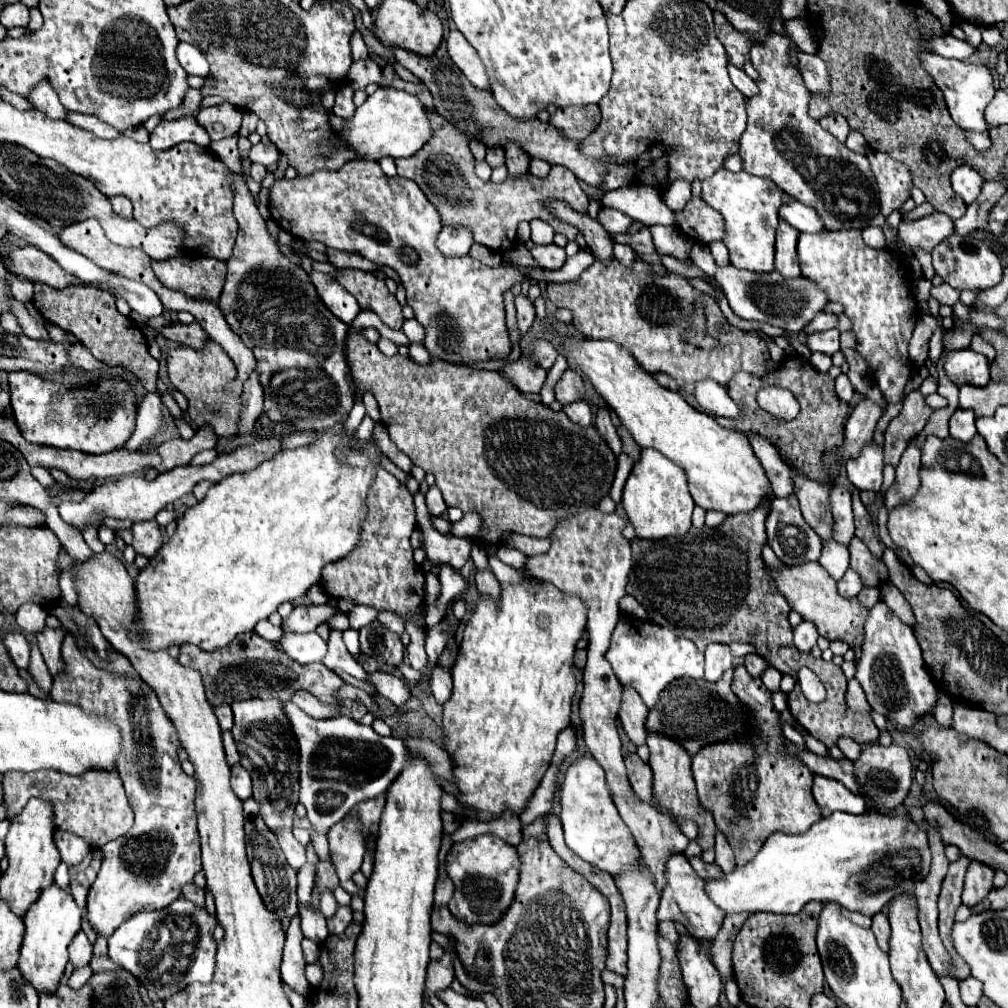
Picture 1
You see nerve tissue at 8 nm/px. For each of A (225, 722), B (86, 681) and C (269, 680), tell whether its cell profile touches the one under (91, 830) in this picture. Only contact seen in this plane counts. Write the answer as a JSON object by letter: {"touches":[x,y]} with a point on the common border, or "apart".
{"A":"apart","B":{"touches":[128,804]},"C":"apart"}

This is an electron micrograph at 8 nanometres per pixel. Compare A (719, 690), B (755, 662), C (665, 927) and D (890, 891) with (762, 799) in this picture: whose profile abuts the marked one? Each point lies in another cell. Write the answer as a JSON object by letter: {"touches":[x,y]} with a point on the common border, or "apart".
{"A":{"touches":[746,706]},"B":{"touches":[748,671]},"C":"apart","D":{"touches":[780,832]}}

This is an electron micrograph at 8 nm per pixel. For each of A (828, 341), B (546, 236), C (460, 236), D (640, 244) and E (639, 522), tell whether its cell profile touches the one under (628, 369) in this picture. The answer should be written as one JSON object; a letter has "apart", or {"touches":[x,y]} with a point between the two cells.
{"A":"apart","B":"apart","C":"apart","D":"apart","E":{"touches":[678,466]}}

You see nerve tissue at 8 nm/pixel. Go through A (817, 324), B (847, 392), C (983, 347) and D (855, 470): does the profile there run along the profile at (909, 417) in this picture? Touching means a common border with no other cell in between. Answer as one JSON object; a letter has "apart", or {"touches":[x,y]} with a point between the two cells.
{"A":"apart","B":"apart","C":"apart","D":{"touches":[883,455]}}

